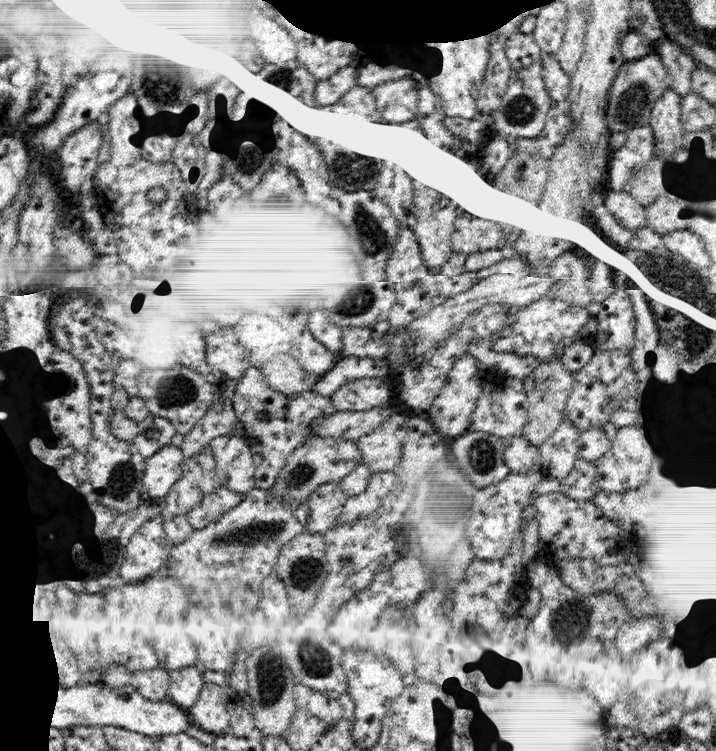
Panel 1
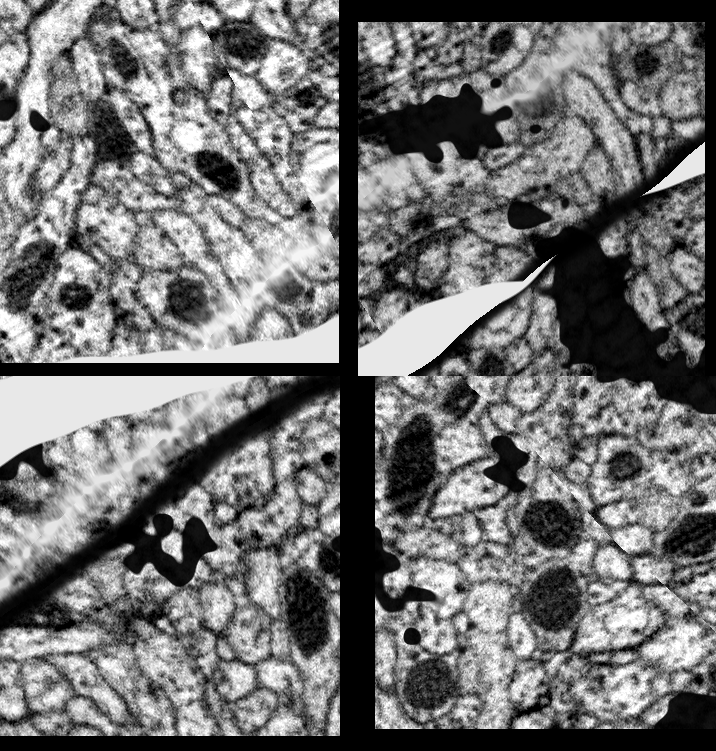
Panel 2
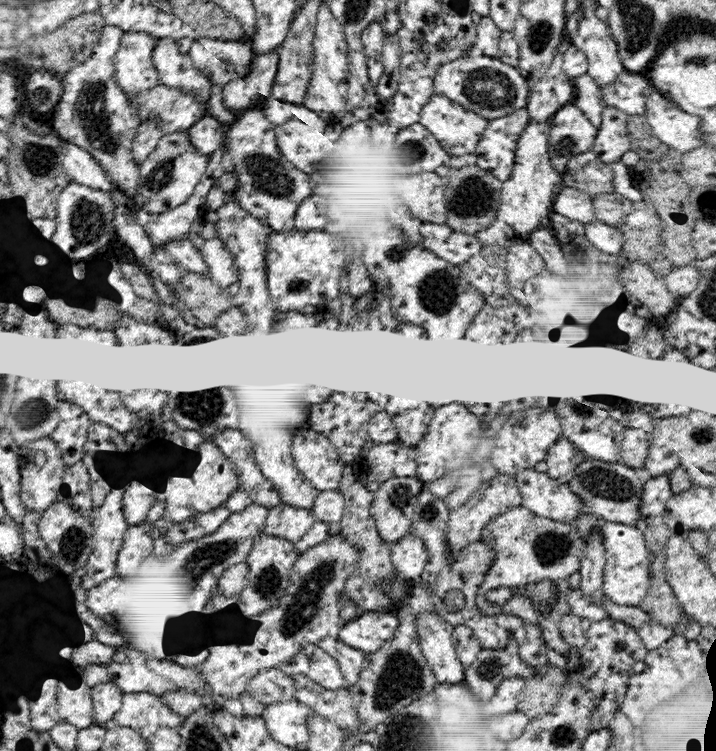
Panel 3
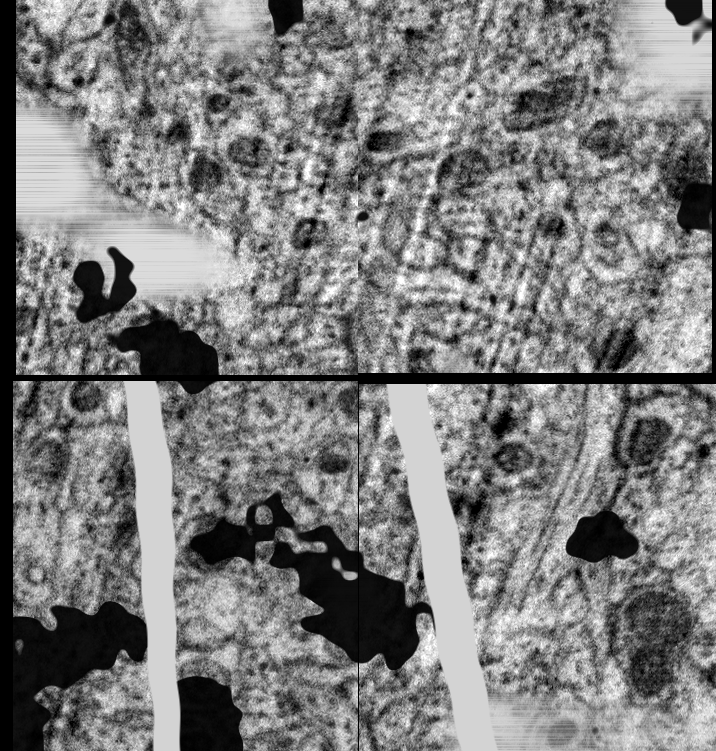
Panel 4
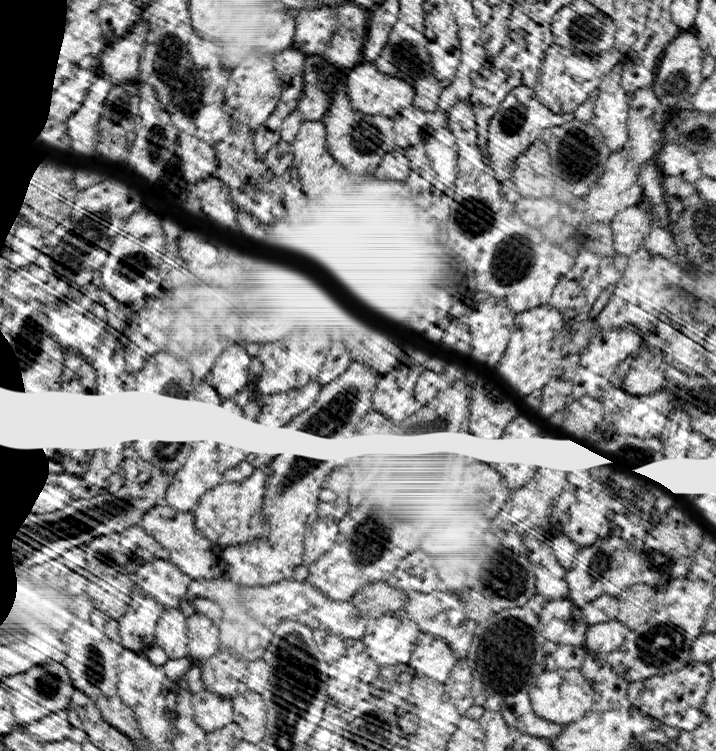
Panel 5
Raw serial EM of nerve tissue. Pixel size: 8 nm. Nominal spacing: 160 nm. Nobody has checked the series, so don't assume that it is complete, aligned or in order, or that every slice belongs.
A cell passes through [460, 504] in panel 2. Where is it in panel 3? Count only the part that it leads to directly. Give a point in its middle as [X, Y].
[373, 629]

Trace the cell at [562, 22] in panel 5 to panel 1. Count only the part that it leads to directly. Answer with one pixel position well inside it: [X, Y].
[521, 49]

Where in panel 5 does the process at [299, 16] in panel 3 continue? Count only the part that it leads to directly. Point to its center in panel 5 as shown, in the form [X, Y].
[408, 57]

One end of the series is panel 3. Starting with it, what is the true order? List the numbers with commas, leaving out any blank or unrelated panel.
3, 5, 2, 1, 4

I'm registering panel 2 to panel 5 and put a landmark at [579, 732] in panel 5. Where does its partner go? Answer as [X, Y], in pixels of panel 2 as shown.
[641, 653]

